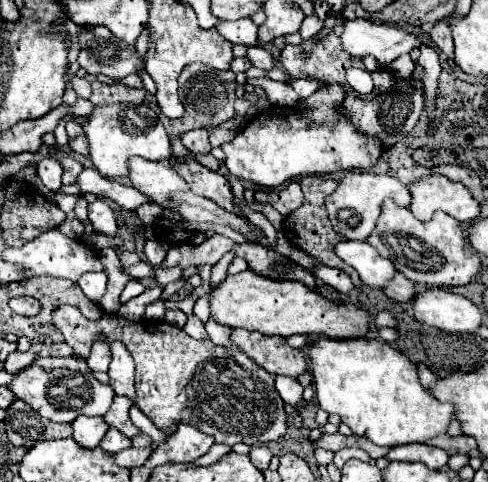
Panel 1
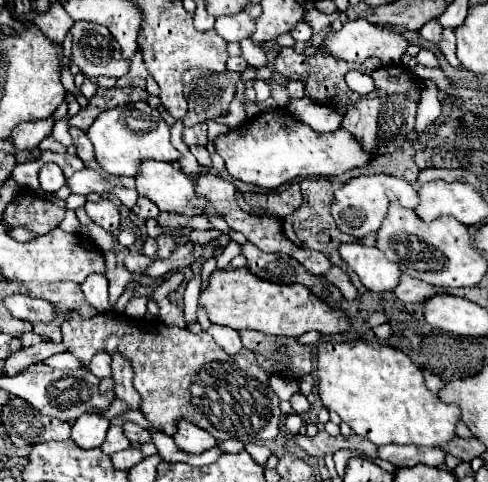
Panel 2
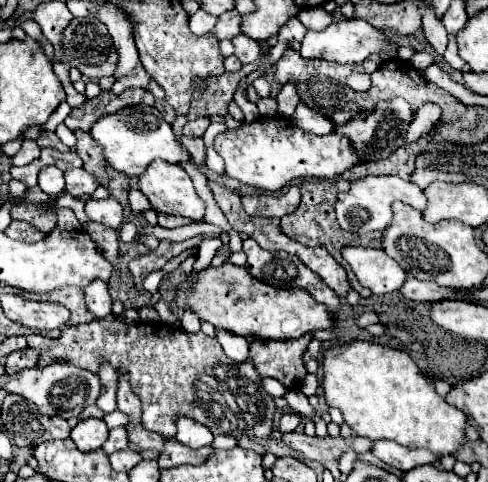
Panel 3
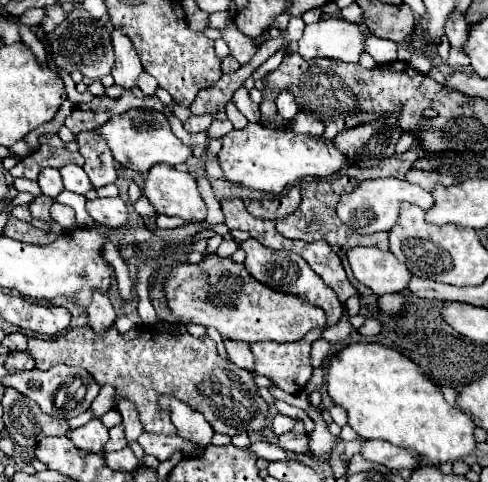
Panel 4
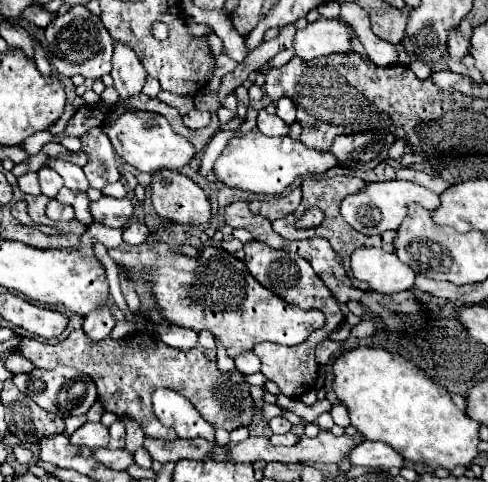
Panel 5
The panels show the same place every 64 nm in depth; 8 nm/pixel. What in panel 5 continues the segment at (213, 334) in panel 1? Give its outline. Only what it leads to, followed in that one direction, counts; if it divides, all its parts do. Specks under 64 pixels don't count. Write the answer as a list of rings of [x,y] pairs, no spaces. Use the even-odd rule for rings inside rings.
[[[242,352],[234,358],[234,364],[236,368],[242,372],[242,374],[254,374],[260,370],[260,360],[256,358],[256,354],[252,352]]]

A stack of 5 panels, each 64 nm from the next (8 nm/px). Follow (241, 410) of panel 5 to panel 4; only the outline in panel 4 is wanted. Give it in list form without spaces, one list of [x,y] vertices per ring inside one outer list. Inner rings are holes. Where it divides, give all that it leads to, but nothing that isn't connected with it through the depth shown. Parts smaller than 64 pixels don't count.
[[[114,324],[104,332],[80,326],[68,330],[58,340],[28,338],[28,352],[40,370],[48,370],[56,364],[80,366],[88,370],[98,384],[112,384],[116,396],[128,396],[138,406],[140,422],[146,432],[174,434],[170,414],[158,406],[158,396],[168,392],[190,406],[212,406],[212,428],[218,434],[254,434],[266,428],[268,404],[258,394],[254,374],[222,358],[216,350],[216,342],[208,336],[172,336],[158,328],[132,328],[126,334],[118,334]]]

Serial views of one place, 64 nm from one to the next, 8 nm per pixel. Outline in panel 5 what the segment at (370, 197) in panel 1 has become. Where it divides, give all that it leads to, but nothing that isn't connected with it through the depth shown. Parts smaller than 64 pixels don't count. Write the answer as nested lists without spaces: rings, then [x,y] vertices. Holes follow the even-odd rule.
[[[388,180],[388,182],[370,182],[364,190],[350,194],[340,204],[342,218],[360,234],[380,234],[386,230],[396,230],[400,226],[400,220],[404,220],[404,212],[408,204],[420,204],[426,210],[438,208],[438,194],[430,192],[424,186],[418,186],[414,182],[404,180]]]

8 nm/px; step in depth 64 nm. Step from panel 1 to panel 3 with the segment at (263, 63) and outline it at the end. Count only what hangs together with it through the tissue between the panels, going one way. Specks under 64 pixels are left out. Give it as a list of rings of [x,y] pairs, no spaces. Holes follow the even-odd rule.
[[[244,34],[236,36],[236,38],[232,40],[232,44],[234,44],[234,48],[236,48],[236,56],[240,58],[240,62],[242,62],[242,64],[256,62],[256,60],[260,58],[260,54],[262,54],[260,44],[258,44],[256,40],[252,40],[252,38],[248,38],[248,36],[244,36]]]

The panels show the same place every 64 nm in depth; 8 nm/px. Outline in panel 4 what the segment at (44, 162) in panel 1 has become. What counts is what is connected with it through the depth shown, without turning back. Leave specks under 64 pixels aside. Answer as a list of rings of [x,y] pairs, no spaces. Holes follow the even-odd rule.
[[[42,168],[40,176],[38,176],[38,184],[40,184],[42,194],[50,196],[50,198],[56,198],[64,190],[62,176],[56,168]]]

